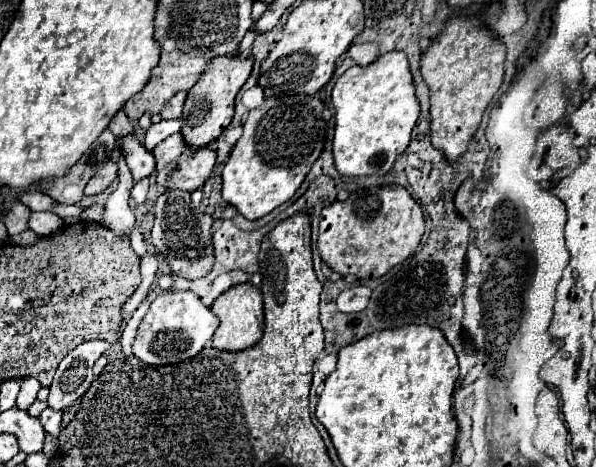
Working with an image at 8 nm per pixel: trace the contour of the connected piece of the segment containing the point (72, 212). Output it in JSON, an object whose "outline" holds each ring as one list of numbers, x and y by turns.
{"outline":[[57,202,49,212,57,214,59,218,69,218,69,216,81,216,81,214,83,214,83,208,71,206,71,204,59,204,59,202]]}

